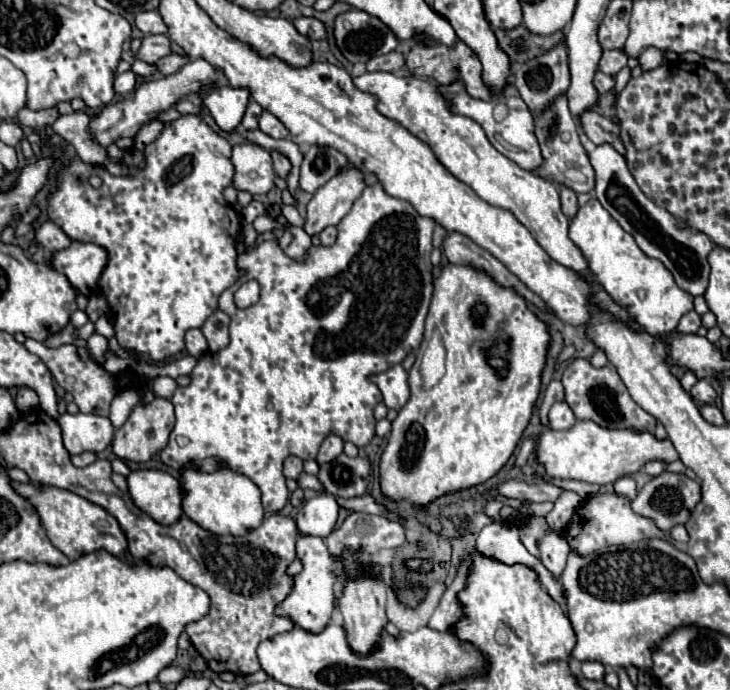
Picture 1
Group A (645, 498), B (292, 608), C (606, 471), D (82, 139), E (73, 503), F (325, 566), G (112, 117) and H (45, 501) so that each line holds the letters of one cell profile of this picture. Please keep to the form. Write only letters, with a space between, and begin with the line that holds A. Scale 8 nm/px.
A
B F
C
D
E H
G

